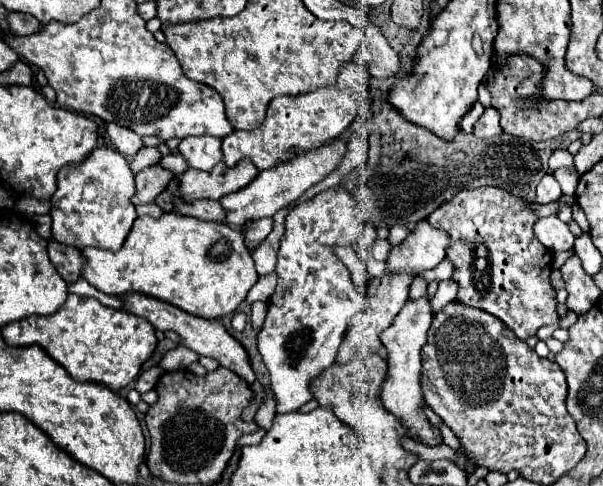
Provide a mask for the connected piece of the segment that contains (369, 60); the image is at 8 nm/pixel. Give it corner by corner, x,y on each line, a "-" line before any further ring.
376,25
364,29
364,39
358,51
354,53
354,61
360,63
372,77
394,77
400,71
400,57
388,45
386,37

